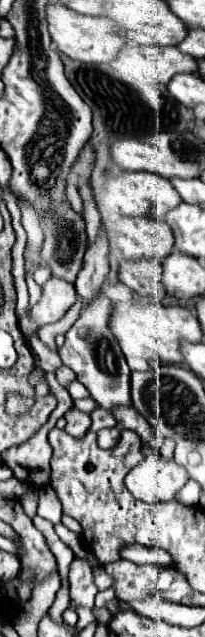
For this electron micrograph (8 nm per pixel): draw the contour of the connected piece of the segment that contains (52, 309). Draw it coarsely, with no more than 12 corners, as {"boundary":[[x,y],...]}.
{"boundary":[[52,277],[32,307],[36,331],[76,301],[74,283]]}

